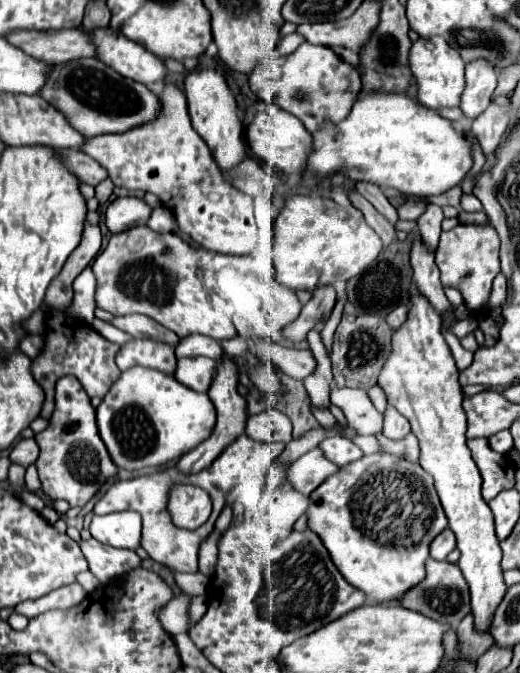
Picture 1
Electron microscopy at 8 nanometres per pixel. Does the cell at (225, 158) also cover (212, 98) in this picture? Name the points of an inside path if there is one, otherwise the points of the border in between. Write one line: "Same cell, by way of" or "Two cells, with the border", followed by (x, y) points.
Same cell, by way of (225, 132)

